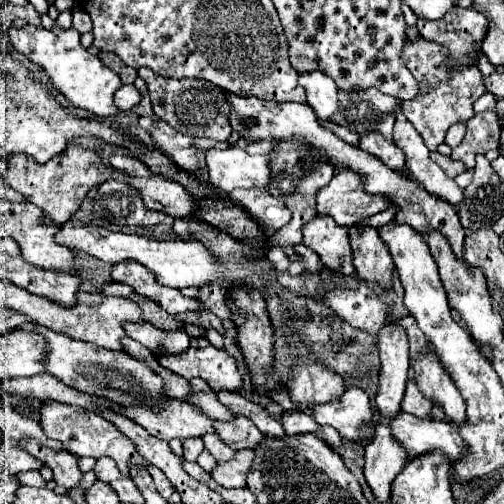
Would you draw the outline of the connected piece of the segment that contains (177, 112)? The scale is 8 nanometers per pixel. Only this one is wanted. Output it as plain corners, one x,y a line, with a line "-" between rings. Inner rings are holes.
148,67
138,69
138,77
142,77
148,85
154,115
166,121
170,127
184,135
194,137
212,137
218,141
228,141
230,125
228,125
228,101
222,87
208,83
204,79
166,79
152,73

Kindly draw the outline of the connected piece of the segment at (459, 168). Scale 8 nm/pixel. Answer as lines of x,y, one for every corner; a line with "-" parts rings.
434,151
434,153
430,153
430,157
446,171
446,175
450,175
450,177
456,177
456,175
460,175
466,167
464,167
464,163
460,163
460,161
454,161
452,157
448,157
448,155
440,155
438,151

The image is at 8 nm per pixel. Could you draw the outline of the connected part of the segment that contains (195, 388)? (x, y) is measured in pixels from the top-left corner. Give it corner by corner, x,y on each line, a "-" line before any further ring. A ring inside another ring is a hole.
192,379
192,395
188,399
188,403
200,407
208,417
224,421
224,419
236,419
236,415
232,411
228,411
228,407
224,407
216,395
216,391
212,391
212,387
208,387
208,383
204,383
202,379

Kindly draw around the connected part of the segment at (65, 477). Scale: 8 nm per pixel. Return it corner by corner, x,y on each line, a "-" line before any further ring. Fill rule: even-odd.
26,441
26,443
20,443
26,451
30,451
36,459
44,461
44,465
48,465
52,471
54,471
54,477
56,477
56,483
66,487
68,491
74,489
74,487
82,487
80,481
82,481
82,471
78,467
78,459
72,455
72,453
66,453
66,451
52,451
48,447
42,447
40,443
36,441

